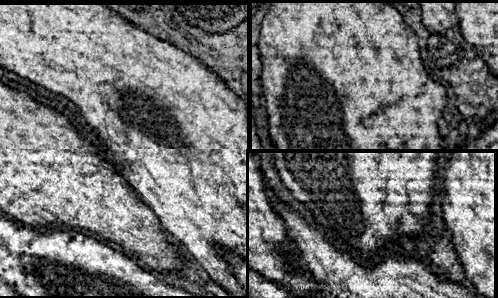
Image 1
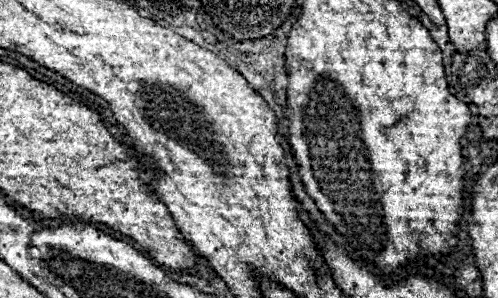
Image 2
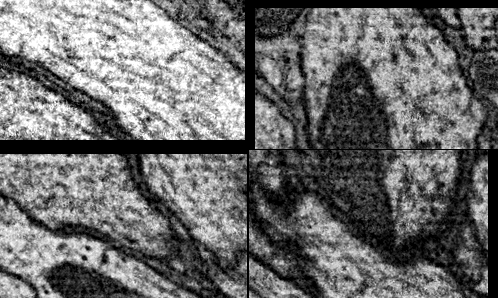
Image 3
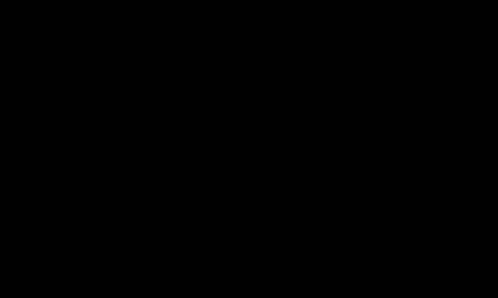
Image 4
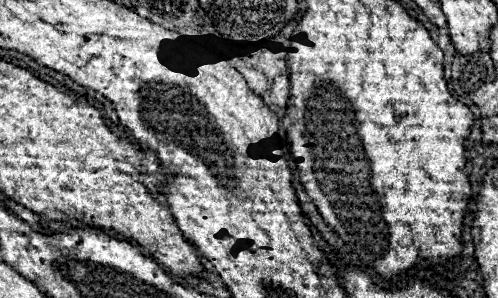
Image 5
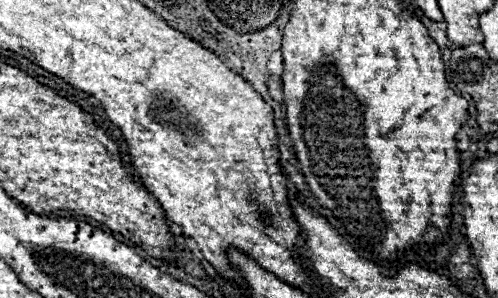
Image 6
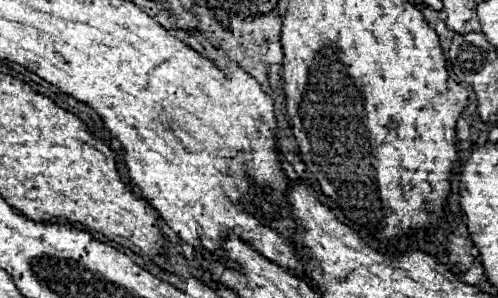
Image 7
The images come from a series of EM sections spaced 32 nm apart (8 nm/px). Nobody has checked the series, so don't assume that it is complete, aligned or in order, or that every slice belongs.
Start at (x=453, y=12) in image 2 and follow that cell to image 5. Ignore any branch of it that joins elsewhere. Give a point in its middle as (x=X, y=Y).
(x=469, y=17)

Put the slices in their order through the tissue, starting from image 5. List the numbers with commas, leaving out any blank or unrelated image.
5, 2, 1, 6, 7, 3

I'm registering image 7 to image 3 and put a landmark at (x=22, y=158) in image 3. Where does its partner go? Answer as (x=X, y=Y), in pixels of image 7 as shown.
(x=5, y=147)

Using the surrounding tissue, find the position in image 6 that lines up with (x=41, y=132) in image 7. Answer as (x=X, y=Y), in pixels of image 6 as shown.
(x=42, y=123)

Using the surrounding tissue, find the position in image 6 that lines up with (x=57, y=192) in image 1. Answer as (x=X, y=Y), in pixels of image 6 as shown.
(x=68, y=182)

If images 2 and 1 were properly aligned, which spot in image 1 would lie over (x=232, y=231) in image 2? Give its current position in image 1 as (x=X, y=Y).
(x=210, y=220)

